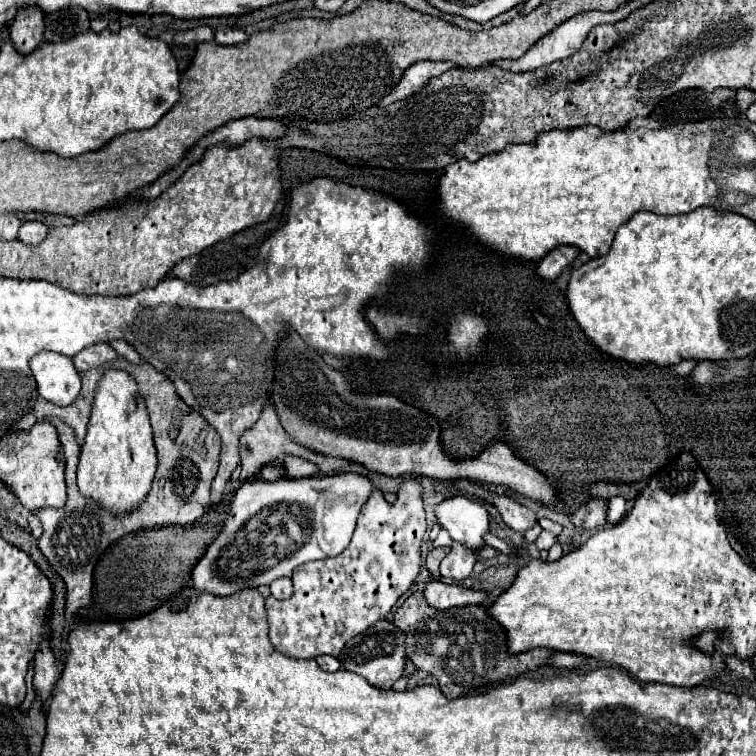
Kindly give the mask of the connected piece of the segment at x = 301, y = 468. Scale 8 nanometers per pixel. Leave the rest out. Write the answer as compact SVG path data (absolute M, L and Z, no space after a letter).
M287 456L285 460L279 462L283 472L285 472L285 478L305 478L305 476L315 476L319 472L319 468L299 456Z

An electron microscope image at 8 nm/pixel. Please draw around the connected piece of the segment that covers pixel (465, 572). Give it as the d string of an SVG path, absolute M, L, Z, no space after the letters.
M453 542L451 554L441 562L439 570L443 578L453 578L453 580L463 580L471 574L475 564L475 554L467 550L463 544Z

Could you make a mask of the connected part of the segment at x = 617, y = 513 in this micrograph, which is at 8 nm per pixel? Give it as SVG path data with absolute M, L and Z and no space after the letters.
M617 496L607 502L607 520L617 524L625 516L625 498Z

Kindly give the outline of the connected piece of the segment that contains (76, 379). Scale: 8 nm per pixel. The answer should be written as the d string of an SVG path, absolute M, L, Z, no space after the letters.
M39 352L37 356L31 358L31 370L33 370L33 376L37 380L39 394L55 406L71 406L81 392L81 386L83 386L81 384L81 374L75 370L71 358L67 358L63 354Z

